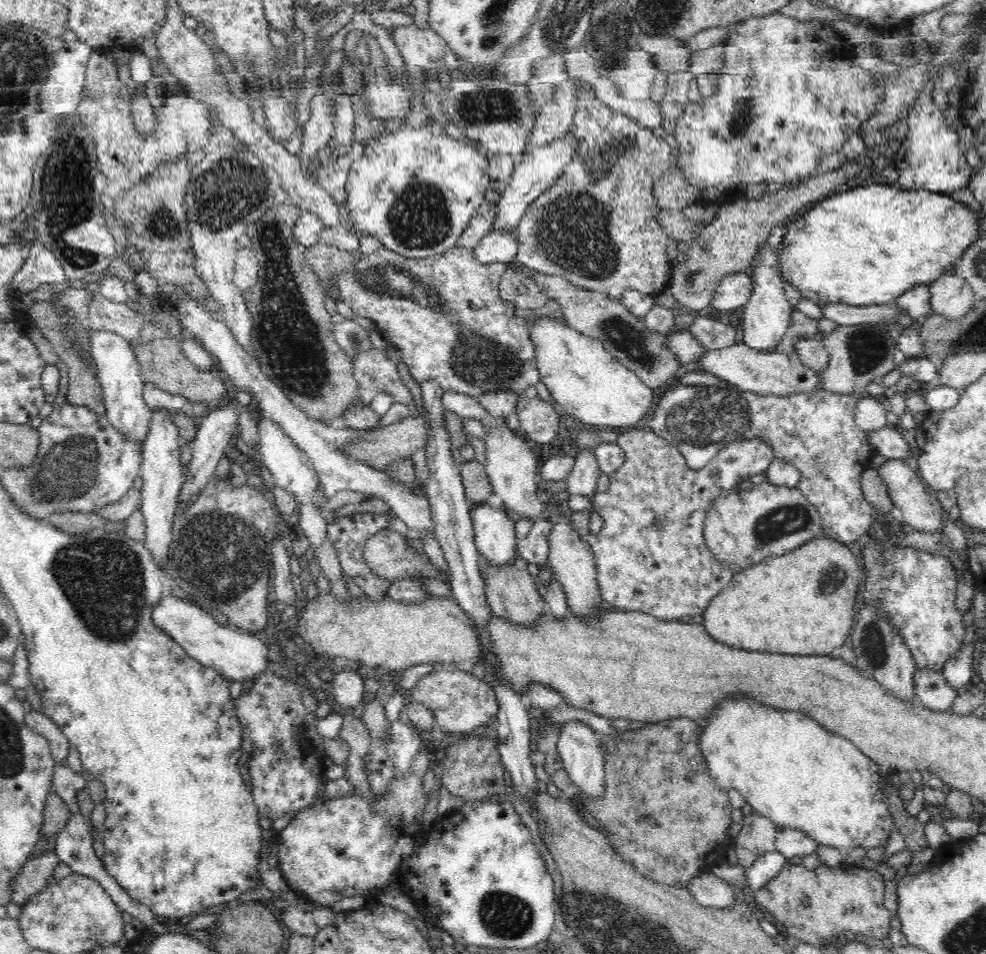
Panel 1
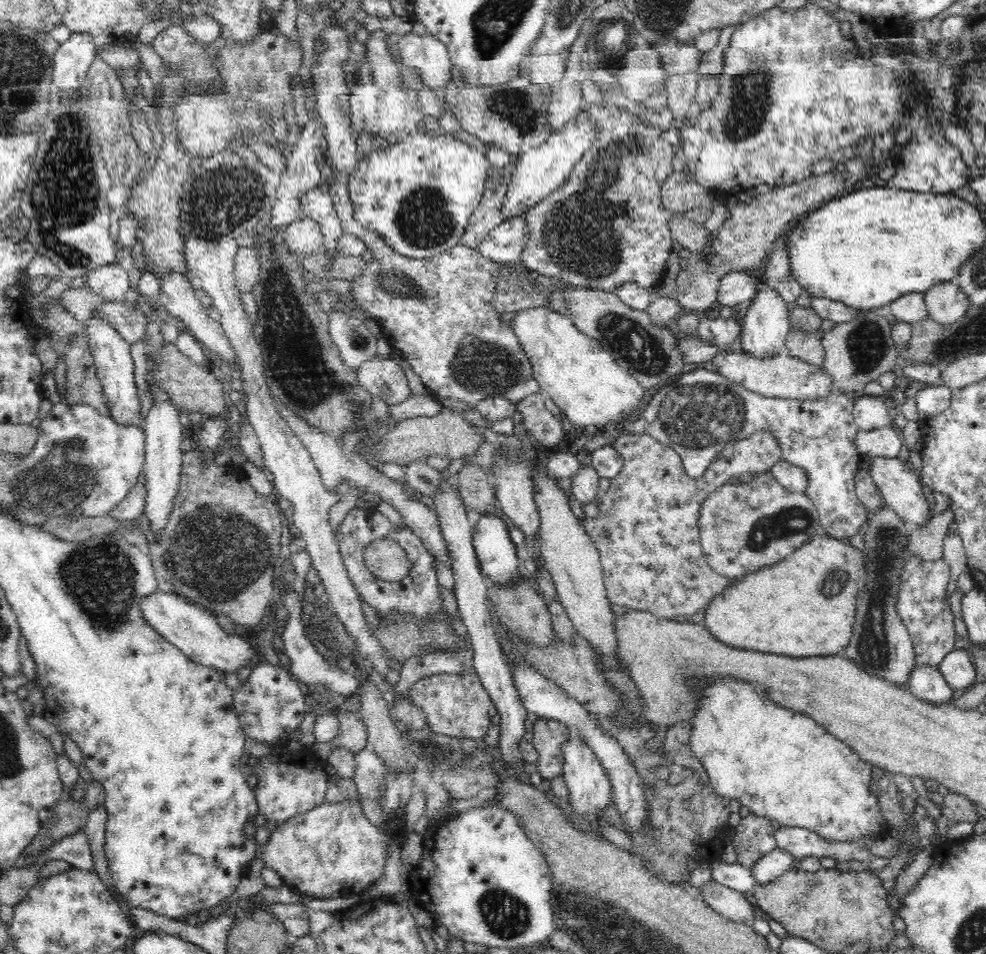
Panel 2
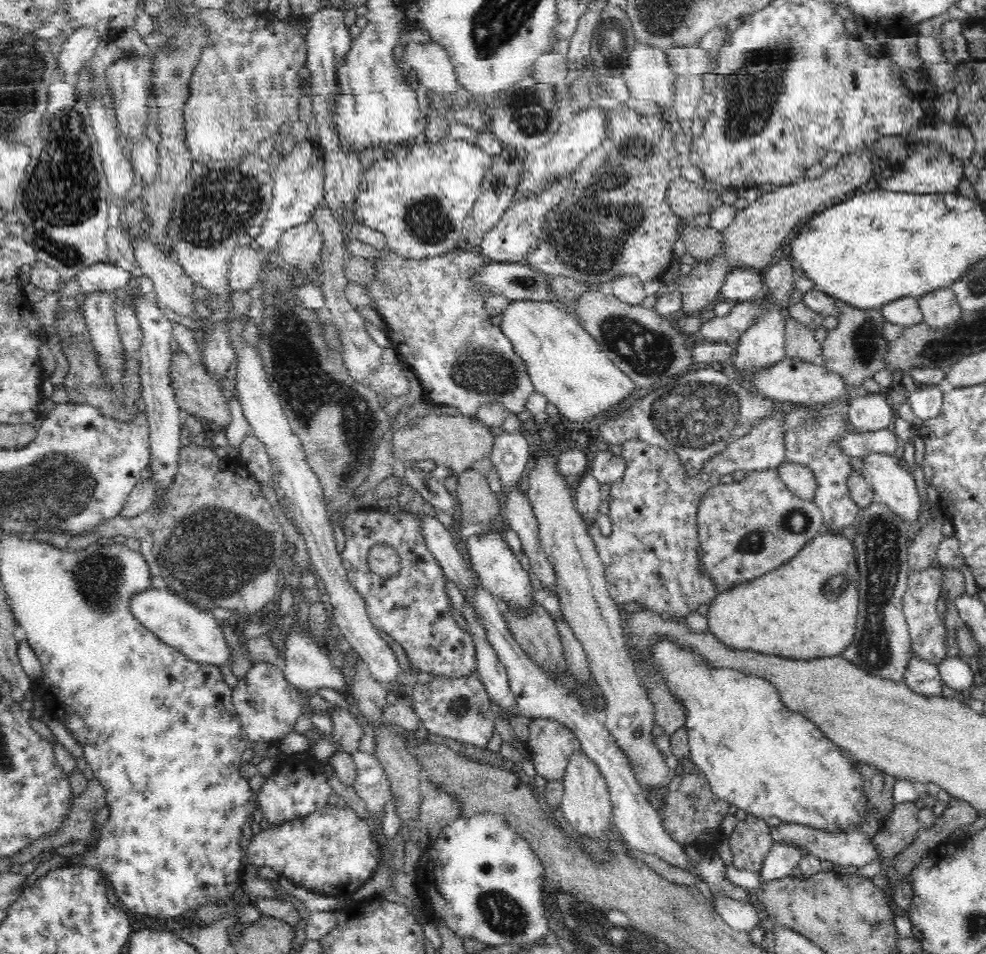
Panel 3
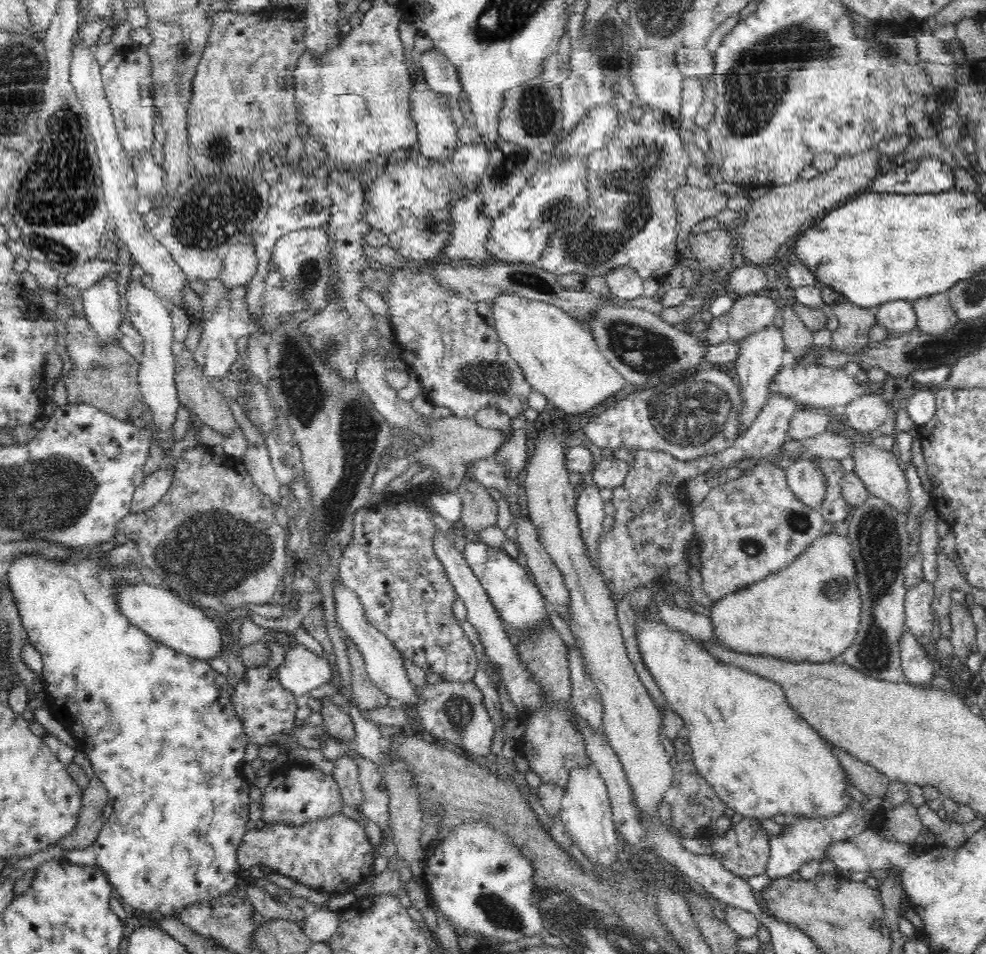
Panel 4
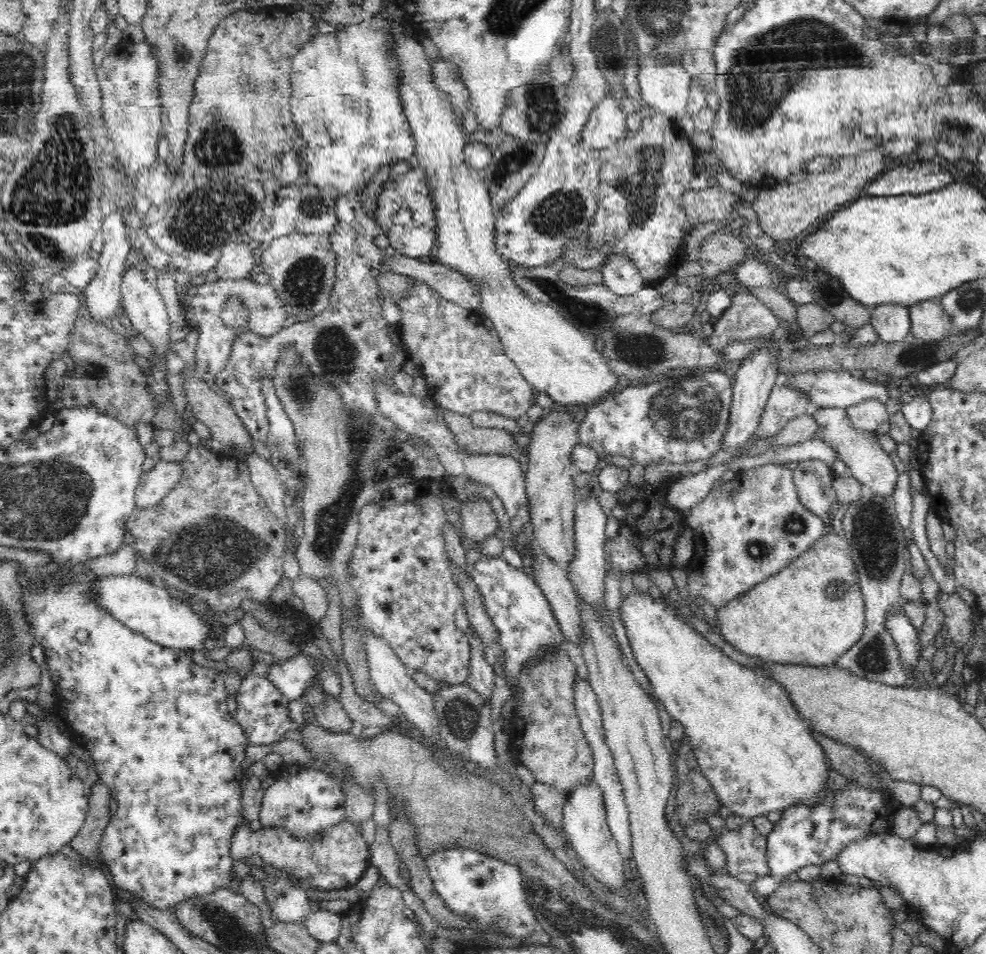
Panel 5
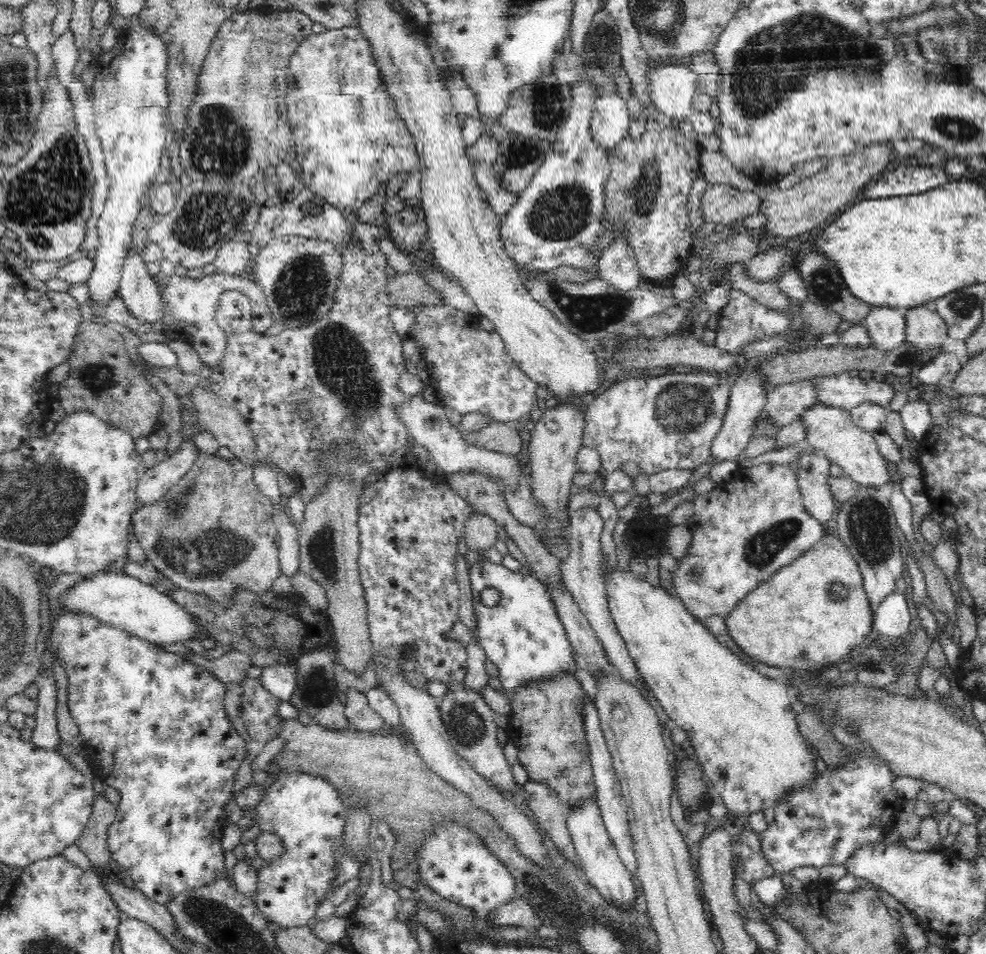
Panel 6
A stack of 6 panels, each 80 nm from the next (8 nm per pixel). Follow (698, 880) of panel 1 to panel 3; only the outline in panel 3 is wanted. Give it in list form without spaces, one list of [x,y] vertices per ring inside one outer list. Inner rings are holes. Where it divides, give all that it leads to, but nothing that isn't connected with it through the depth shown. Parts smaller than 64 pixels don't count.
[[[717,897],[714,907],[724,922],[735,931],[749,934],[759,922],[758,913],[752,903],[742,903],[728,897]]]

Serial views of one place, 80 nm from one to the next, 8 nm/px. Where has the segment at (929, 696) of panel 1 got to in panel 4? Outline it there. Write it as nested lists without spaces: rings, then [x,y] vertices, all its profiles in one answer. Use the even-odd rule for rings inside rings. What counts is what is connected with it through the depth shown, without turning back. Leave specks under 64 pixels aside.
[[[904,626],[904,632],[898,638],[898,647],[900,647],[900,660],[907,682],[916,687],[929,687],[933,680],[934,668],[925,648],[907,626]]]

